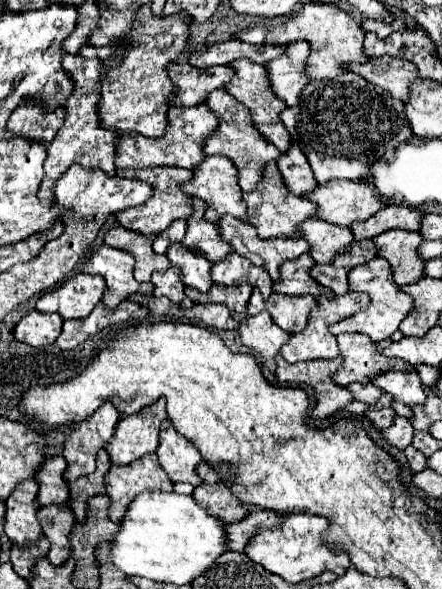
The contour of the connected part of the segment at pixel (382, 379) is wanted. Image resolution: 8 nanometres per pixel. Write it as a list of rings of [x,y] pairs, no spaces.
[[[385,371],[379,373],[377,377],[371,379],[375,387],[379,387],[383,393],[389,393],[393,401],[405,403],[405,405],[415,405],[425,401],[425,391],[423,383],[417,375],[417,371]]]

